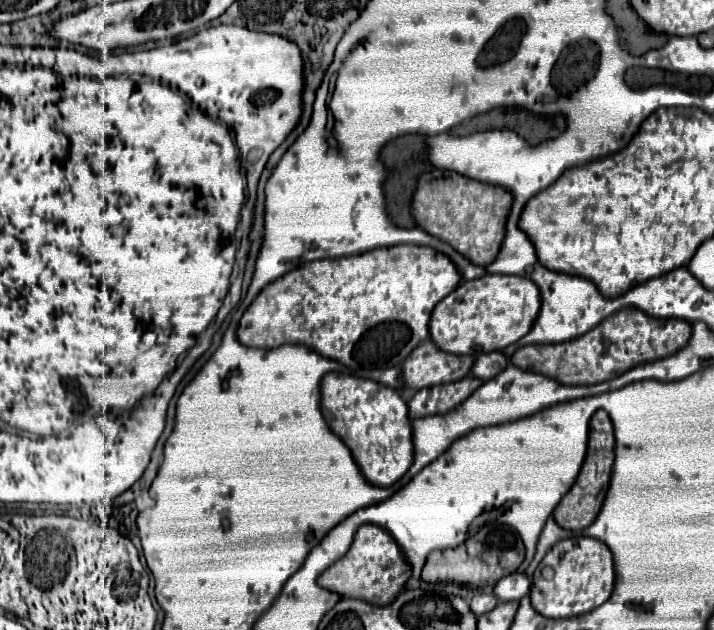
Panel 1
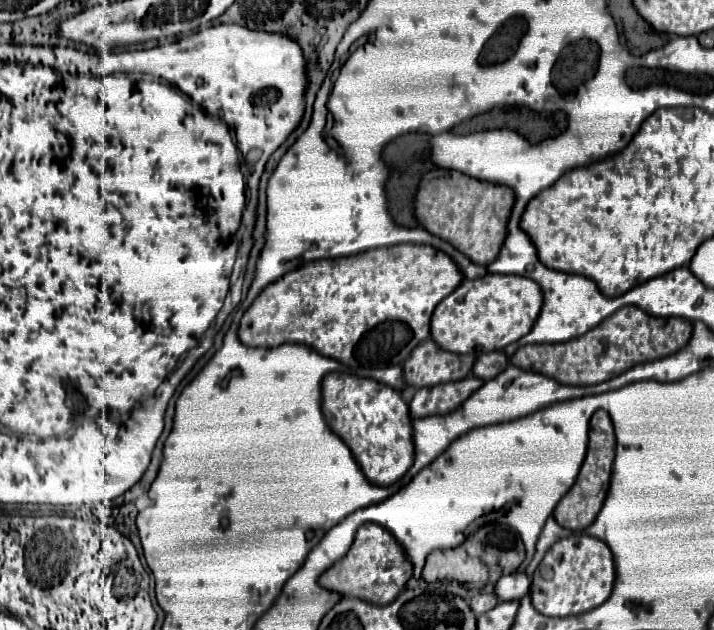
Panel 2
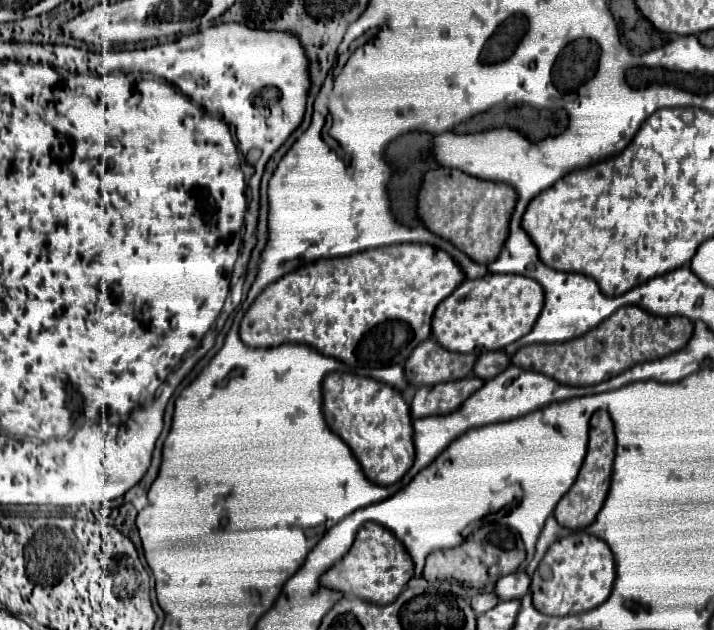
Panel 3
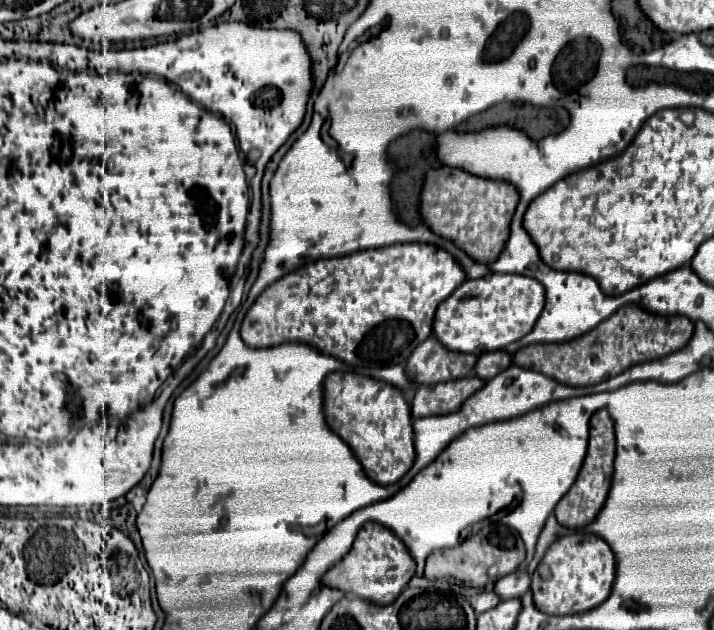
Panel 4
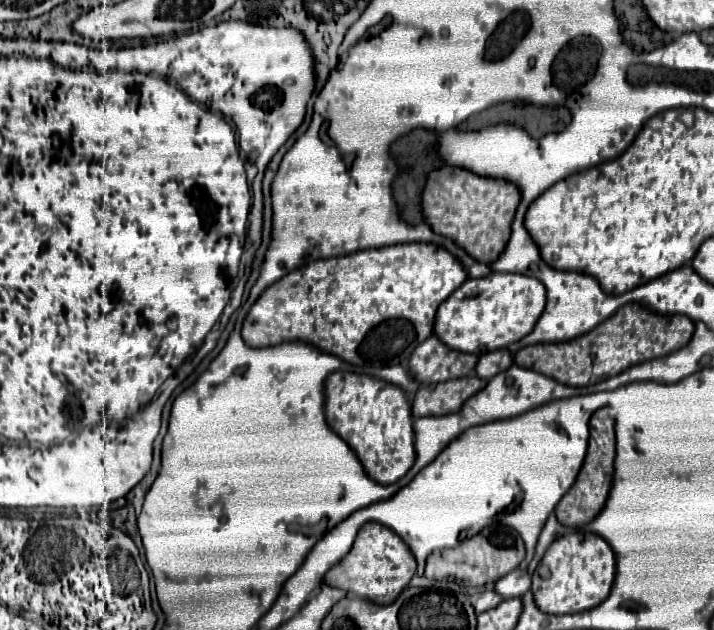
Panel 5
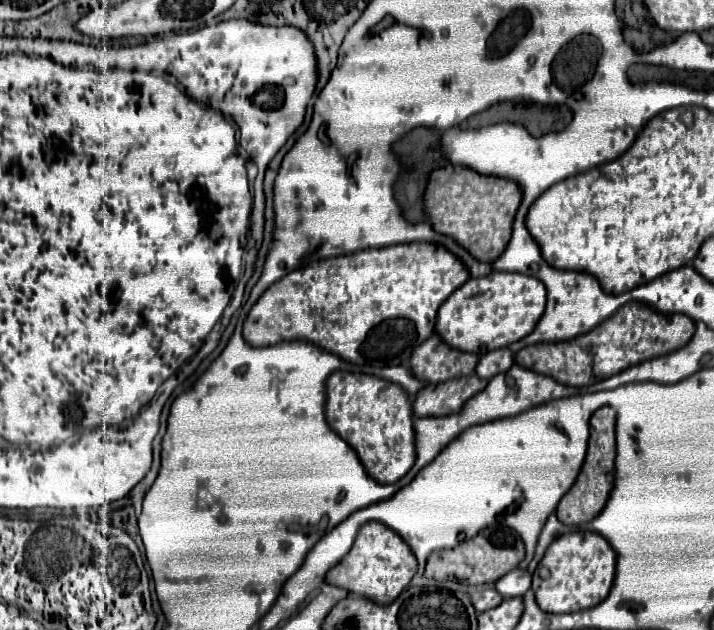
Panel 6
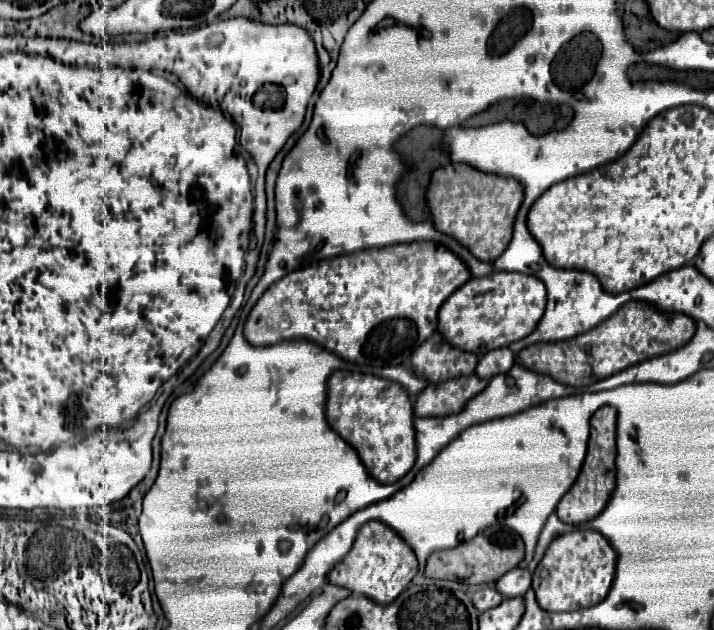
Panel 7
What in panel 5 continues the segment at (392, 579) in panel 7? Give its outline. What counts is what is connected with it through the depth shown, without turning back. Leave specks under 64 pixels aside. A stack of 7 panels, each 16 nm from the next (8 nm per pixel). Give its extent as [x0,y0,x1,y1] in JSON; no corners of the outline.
[324,522,416,604]

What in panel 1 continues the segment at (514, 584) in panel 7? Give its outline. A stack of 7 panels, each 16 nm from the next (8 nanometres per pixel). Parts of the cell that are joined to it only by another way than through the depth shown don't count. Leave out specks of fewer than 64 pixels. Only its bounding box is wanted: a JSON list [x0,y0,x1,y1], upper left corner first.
[494,572,530,602]

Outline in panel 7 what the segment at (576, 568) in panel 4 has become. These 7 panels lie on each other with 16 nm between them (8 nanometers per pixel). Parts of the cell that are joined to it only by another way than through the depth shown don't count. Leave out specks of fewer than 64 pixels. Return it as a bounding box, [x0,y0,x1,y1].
[532,530,616,612]

